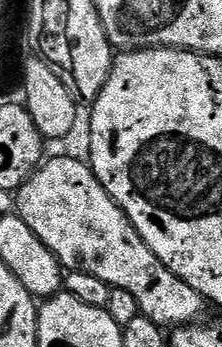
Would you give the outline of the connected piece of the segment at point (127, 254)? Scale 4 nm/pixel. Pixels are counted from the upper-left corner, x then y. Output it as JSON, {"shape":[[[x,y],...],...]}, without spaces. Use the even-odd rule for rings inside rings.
{"shape":[[[66,155],[60,156],[59,159],[49,159],[39,166],[23,187],[18,188],[16,214],[25,221],[28,229],[32,229],[32,233],[36,233],[36,237],[40,237],[40,241],[44,241],[44,245],[48,245],[48,249],[52,249],[63,268],[92,273],[92,277],[100,277],[100,281],[110,287],[119,287],[132,293],[132,297],[136,297],[139,312],[156,321],[163,329],[173,329],[201,320],[204,306],[202,295],[196,293],[192,285],[180,281],[180,277],[169,271],[155,257],[152,249],[148,249],[132,221],[118,208],[118,203],[107,193],[104,185],[100,185],[89,162],[82,160],[81,163],[80,160],[69,159]]]}

